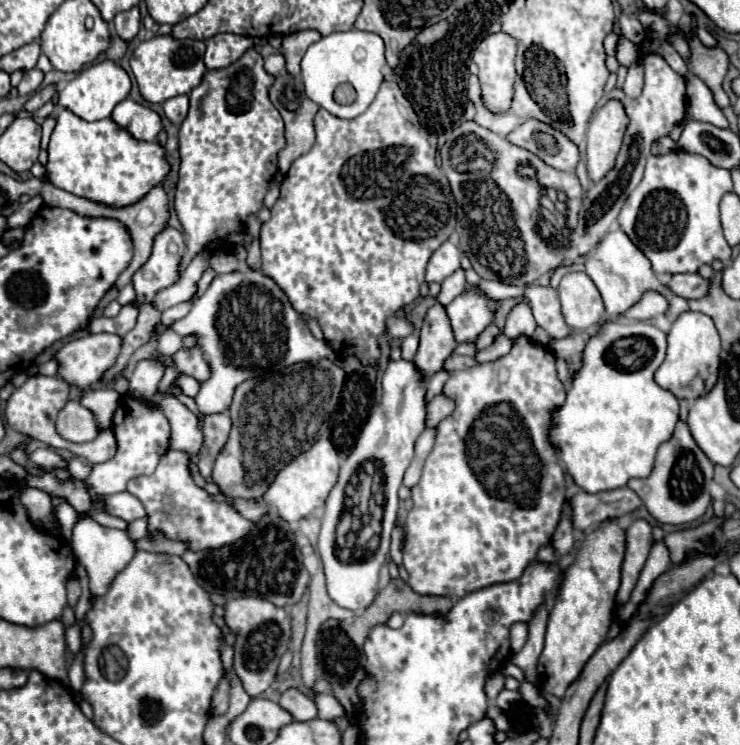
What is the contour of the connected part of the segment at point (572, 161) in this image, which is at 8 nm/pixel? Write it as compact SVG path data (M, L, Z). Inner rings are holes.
M530 118L516 130L512 130L512 134L508 134L506 138L512 144L528 148L530 152L538 154L546 164L558 170L576 168L576 154L578 154L576 144L550 124Z

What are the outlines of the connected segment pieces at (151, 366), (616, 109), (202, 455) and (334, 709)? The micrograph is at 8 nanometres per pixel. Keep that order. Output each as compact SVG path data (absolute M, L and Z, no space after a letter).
M158 358L142 360L134 368L128 380L128 394L136 400L150 400L152 394L158 390L158 382L164 376L164 366Z
M610 100L602 106L588 126L588 178L592 182L602 180L616 162L622 146L622 136L628 126L628 116L618 100Z
M228 410L204 416L204 446L198 452L198 470L208 480L214 468L214 460L224 448L230 434L230 414Z
M314 694L314 702L318 706L318 716L322 720L334 720L338 716L344 716L342 704L332 694Z

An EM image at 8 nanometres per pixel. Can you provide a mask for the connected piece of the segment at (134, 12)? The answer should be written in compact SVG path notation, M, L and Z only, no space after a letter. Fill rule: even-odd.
M132 8L132 10L126 10L126 12L120 12L116 18L114 18L114 28L116 28L116 34L130 42L138 30L140 30L140 12L138 8Z

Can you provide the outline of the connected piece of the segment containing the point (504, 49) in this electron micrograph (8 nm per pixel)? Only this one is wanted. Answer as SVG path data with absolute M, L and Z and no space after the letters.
M496 32L496 34L488 34L478 48L474 50L472 60L478 64L478 78L480 78L480 86L482 86L482 102L484 106L492 112L492 114L504 114L510 108L510 102L514 98L514 78L516 78L516 48L518 48L518 40L512 38L506 32Z

